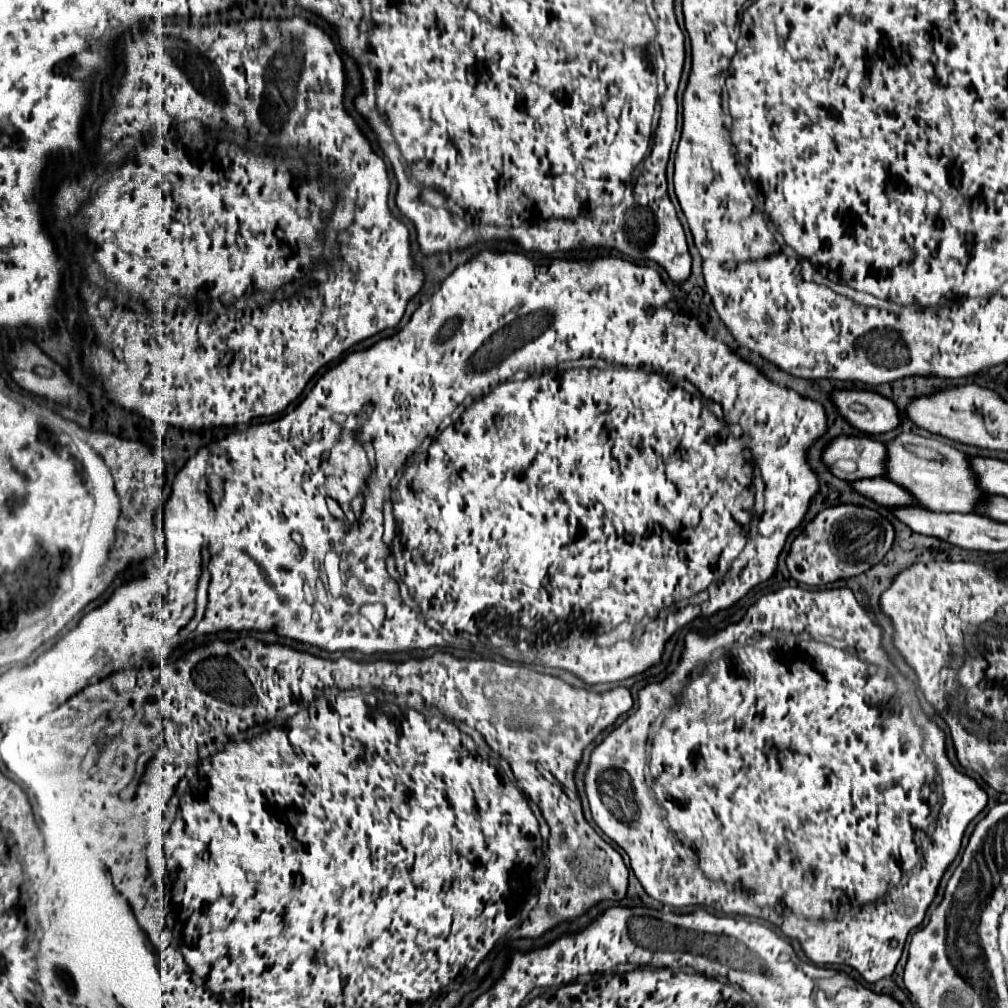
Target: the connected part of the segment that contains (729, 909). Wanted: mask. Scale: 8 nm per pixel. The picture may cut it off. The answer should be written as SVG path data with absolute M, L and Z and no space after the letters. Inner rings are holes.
M785 587L785 589L763 595L755 605L747 609L745 617L739 623L733 623L717 631L715 635L703 635L703 633L693 631L685 637L681 661L675 667L675 671L669 677L665 677L661 683L649 683L639 691L639 707L633 713L629 713L627 719L619 727L611 729L607 737L593 749L589 767L585 771L585 795L589 799L593 821L599 825L599 829L609 839L613 839L629 855L631 869L649 897L657 899L663 905L671 905L671 907L697 905L697 907L713 909L713 911L727 913L727 915L761 917L777 925L787 937L797 939L805 955L813 963L849 965L857 969L863 975L863 979L869 983L875 983L893 973L897 961L901 959L903 945L907 941L909 931L923 923L925 911L935 899L939 881L961 847L961 837L967 825L971 823L971 819L975 819L985 809L989 797L977 779L969 777L967 773L957 771L955 765L947 759L945 733L929 720L919 707L919 693L915 692L913 683L909 683L905 675L901 675L899 669L893 665L893 661L889 659L887 651L881 645L881 639L883 639L883 627L877 625L873 617L857 603L849 587L837 587L837 589ZM777 631L801 635L801 643L799 643L799 637L795 635L785 637L785 639L771 635ZM659 715L663 715L663 721L649 745L651 751L649 751L649 771L647 771L647 755L645 755L647 727ZM605 769L625 769L625 773L633 777L633 789L641 789L641 781L645 781L645 775L647 775L649 783L653 785L653 801L657 801L657 817L661 817L661 829L653 829L653 821L649 821L649 813L645 813L645 809L641 809L641 817L637 817L637 825L621 825L621 821L617 821L617 817L613 817L613 813L605 809L605 801L601 801L601 793L597 793L597 777L601 777ZM939 803L941 803L941 813L937 817L935 831L929 835L931 837L929 853L923 853L921 857L915 845L915 825L913 823L927 821L933 809L937 811Z

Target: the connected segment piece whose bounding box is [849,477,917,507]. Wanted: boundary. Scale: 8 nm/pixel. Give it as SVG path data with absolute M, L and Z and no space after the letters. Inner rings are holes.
M873 477L869 481L851 481L849 483L853 491L857 491L859 495L891 507L891 505L917 505L915 499L911 495L907 495L905 491L901 491L893 481L885 479L885 477Z

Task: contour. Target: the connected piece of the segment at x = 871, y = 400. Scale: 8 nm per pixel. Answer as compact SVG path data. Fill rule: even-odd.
M833 389L831 401L837 413L863 433L887 433L899 425L897 407L879 393L857 389Z

